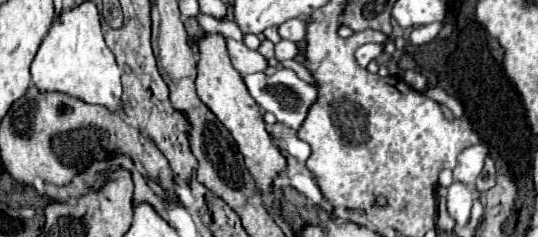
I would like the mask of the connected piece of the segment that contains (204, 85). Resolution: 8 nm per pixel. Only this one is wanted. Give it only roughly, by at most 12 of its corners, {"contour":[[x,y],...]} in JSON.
{"contour":[[224,35],[198,39],[198,97],[232,133],[262,191],[286,159],[230,63]]}

